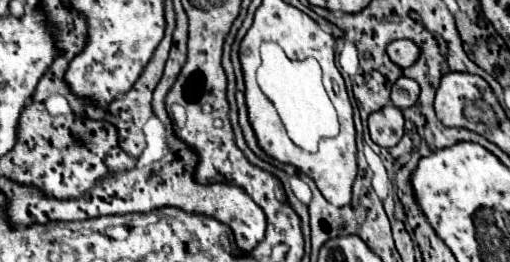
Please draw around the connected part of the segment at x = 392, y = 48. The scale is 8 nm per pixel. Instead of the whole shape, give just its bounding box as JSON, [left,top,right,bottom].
[387,40,421,68]

